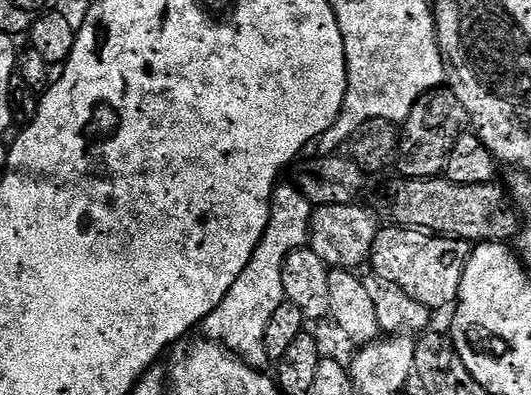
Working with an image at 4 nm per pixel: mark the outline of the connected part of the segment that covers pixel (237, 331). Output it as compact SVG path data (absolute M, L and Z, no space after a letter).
M277 184L276 189L272 193L272 206L270 207L268 226L258 243L258 247L254 251L254 255L250 255L250 263L246 263L242 275L238 275L238 279L234 279L234 287L230 287L230 291L226 291L226 299L222 299L222 303L218 303L218 307L214 307L214 311L202 323L202 330L204 329L203 336L207 340L223 343L237 357L244 358L245 363L258 370L263 370L269 364L268 356L266 355L266 326L269 325L274 311L278 311L278 307L286 299L284 288L282 287L282 267L284 266L284 260L295 249L302 249L308 245L310 219L312 218L314 208L302 196L295 184L284 184Z

